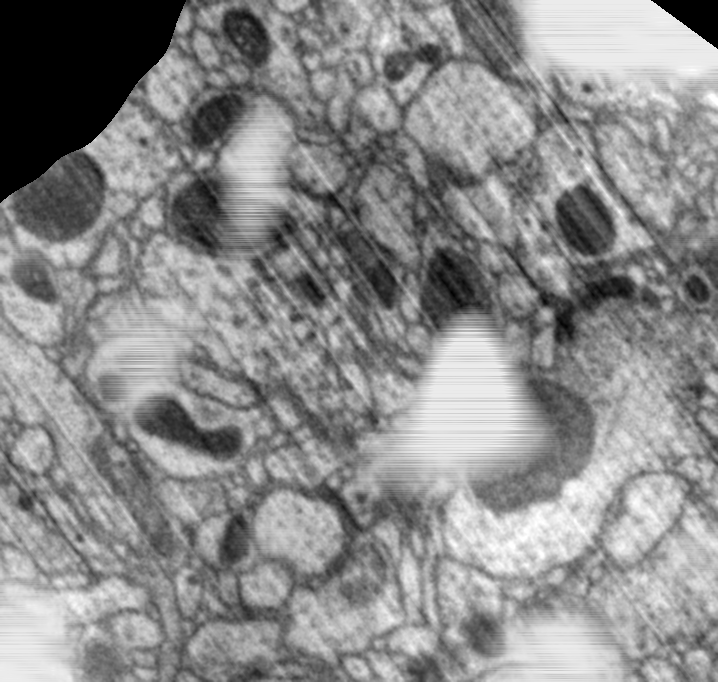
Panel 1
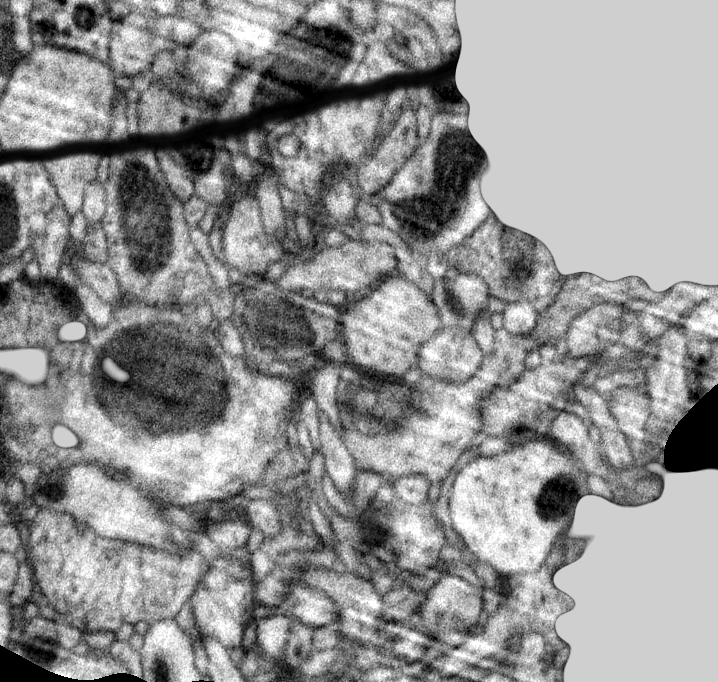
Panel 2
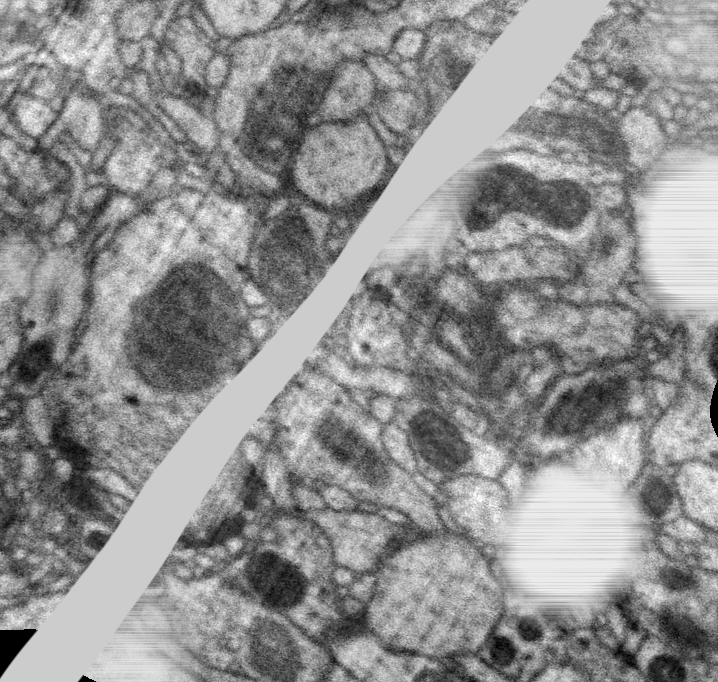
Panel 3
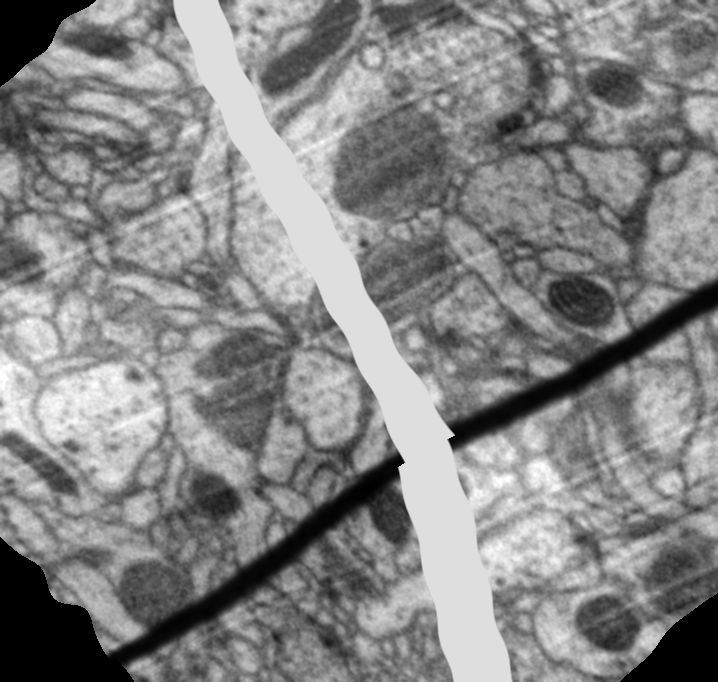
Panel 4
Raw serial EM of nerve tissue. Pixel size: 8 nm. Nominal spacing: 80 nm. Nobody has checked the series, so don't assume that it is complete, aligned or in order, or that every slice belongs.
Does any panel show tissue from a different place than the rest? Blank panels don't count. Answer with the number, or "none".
none

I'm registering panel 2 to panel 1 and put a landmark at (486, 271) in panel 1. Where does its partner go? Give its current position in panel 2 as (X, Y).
(102, 205)

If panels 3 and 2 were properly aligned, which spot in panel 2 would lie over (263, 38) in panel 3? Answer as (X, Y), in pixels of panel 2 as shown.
(456, 461)

